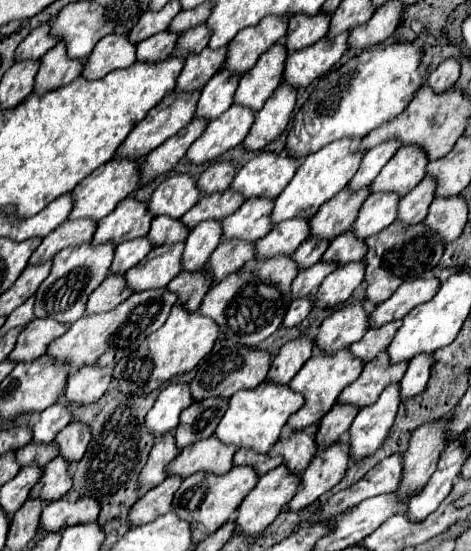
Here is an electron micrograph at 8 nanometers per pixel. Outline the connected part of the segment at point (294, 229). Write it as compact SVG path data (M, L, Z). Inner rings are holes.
M286 220L256 242L256 258L290 256L310 234L308 220Z

